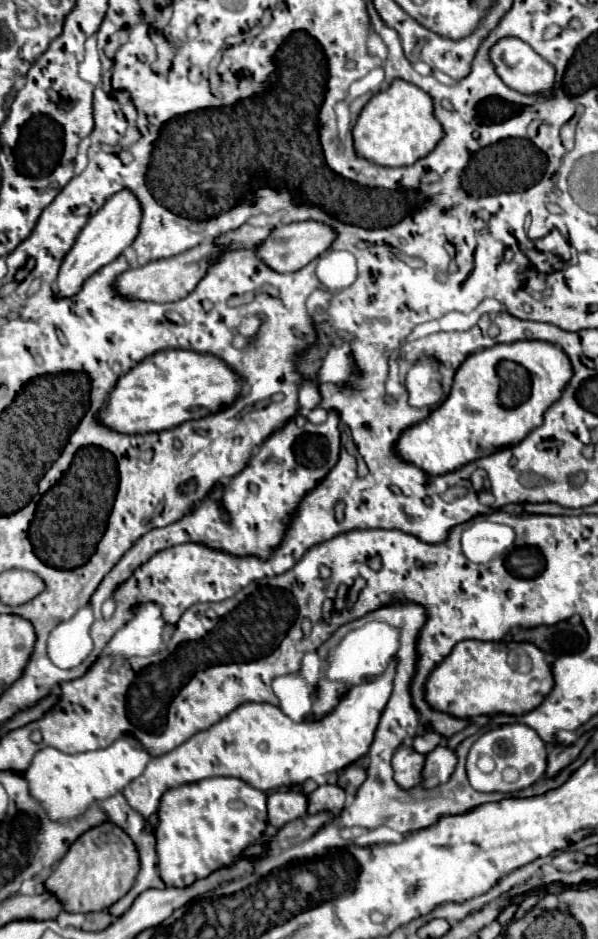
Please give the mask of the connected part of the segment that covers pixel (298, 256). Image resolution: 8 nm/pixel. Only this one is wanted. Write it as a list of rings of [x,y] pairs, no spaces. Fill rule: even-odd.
[[[321,222],[279,224],[271,230],[271,236],[267,240],[263,240],[263,244],[255,246],[255,254],[271,270],[275,270],[279,274],[287,274],[287,272],[297,272],[299,268],[305,268],[311,260],[315,260],[319,254],[323,254],[331,246],[333,240],[335,240],[335,232]]]

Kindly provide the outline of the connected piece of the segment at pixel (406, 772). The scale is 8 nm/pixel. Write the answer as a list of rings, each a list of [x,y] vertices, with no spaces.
[[[399,746],[391,764],[395,770],[395,782],[403,790],[411,790],[423,782],[425,756],[415,752],[411,746]]]

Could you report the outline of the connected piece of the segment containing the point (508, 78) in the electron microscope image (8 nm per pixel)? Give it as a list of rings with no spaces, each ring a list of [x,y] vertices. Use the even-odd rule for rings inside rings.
[[[505,36],[499,38],[491,50],[489,50],[489,60],[497,72],[497,76],[513,90],[523,92],[523,94],[549,94],[553,90],[553,80],[555,80],[555,70],[549,62],[545,62],[529,44],[525,44],[519,38]]]

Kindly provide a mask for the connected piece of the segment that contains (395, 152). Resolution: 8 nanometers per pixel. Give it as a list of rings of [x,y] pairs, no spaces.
[[[393,80],[387,90],[377,92],[353,126],[355,152],[377,166],[411,166],[429,154],[441,138],[443,128],[433,116],[431,96],[405,80]]]

